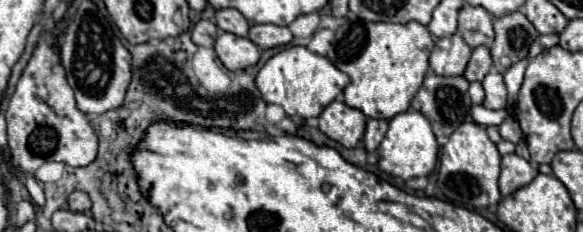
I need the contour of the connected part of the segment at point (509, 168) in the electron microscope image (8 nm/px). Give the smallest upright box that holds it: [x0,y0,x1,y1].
[500,154,538,196]

